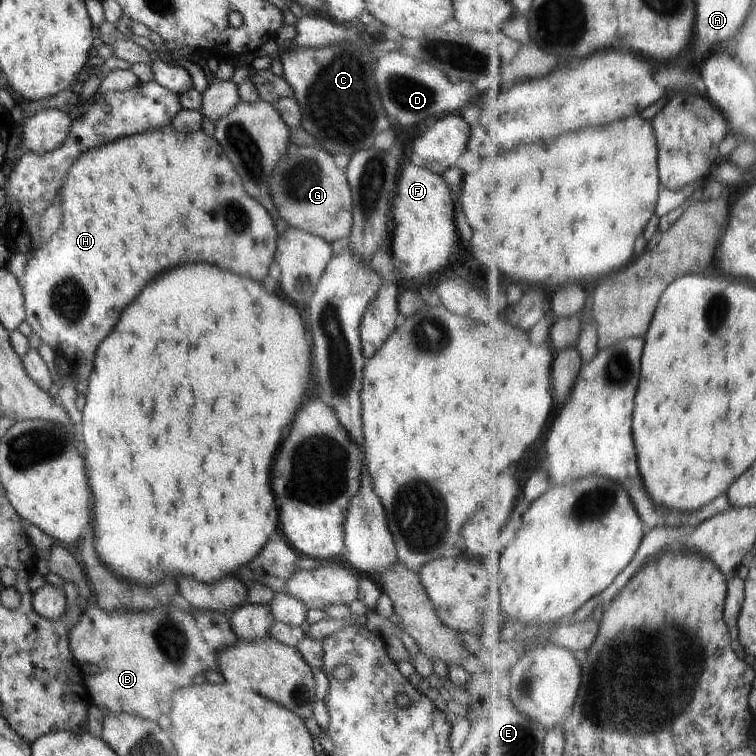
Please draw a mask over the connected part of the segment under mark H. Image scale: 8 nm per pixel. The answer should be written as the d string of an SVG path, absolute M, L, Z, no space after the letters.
M171 124L164 126L162 130L150 130L150 132L142 132L136 136L118 138L114 142L108 142L108 144L103 144L94 150L88 150L86 154L82 154L64 178L58 201L62 208L62 226L44 246L38 247L30 260L27 260L22 280L19 280L18 284L25 300L25 322L42 342L50 346L64 360L67 370L71 371L72 378L76 380L74 388L76 388L78 396L86 394L88 377L92 374L96 346L110 334L110 330L114 328L114 324L120 318L120 312L126 308L126 304L132 298L138 296L138 292L148 284L148 280L154 274L158 274L160 270L166 270L170 266L176 266L176 264L210 262L210 264L218 264L222 268L228 268L236 274L250 276L252 280L264 282L273 261L279 235L274 227L272 217L266 212L266 208L260 202L256 202L254 198L250 198L250 194L246 194L246 190L242 186L242 179L236 174L234 166L230 164L230 160L224 154L222 147L214 140L214 137L206 134L203 129L198 130L198 132L180 134L172 128Z

